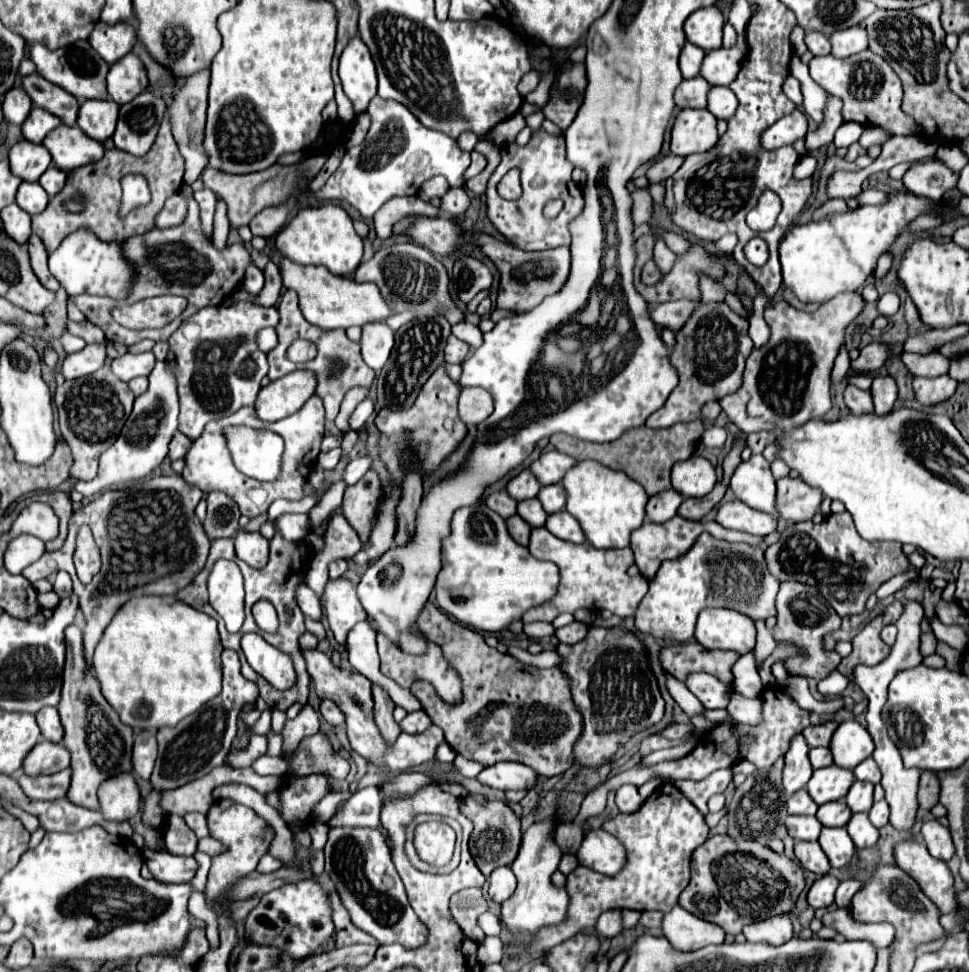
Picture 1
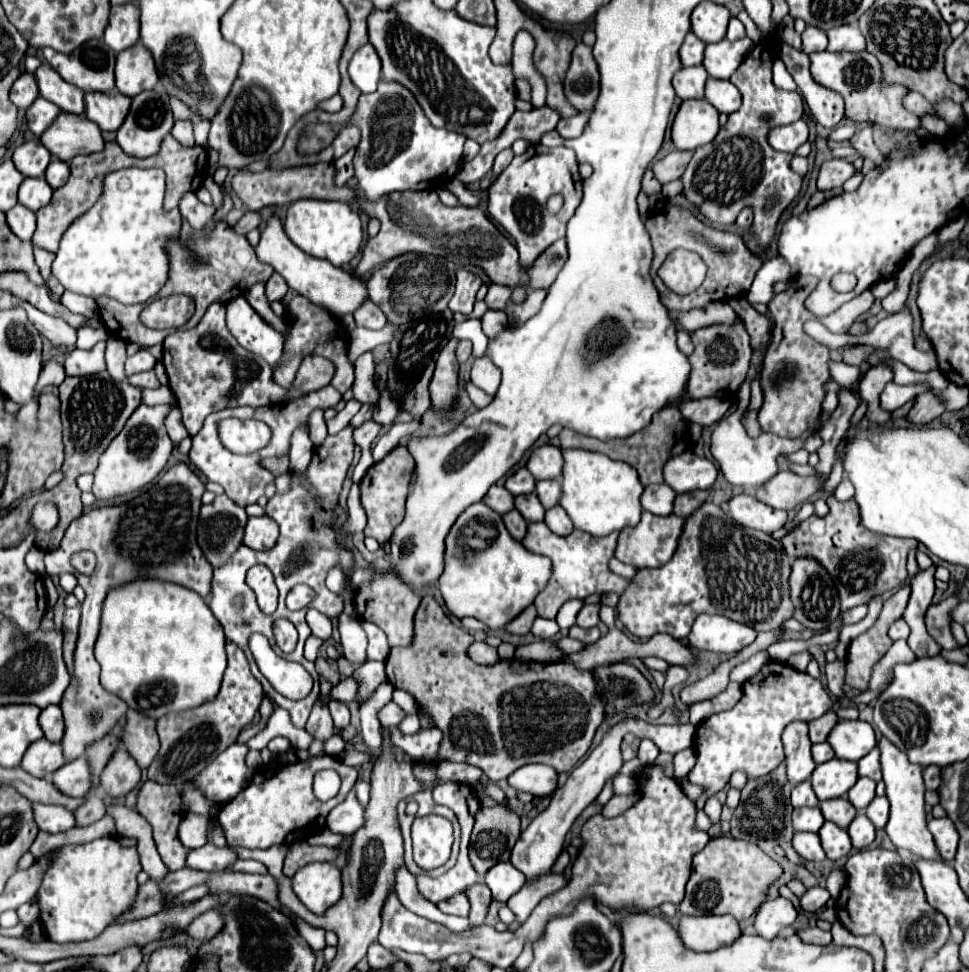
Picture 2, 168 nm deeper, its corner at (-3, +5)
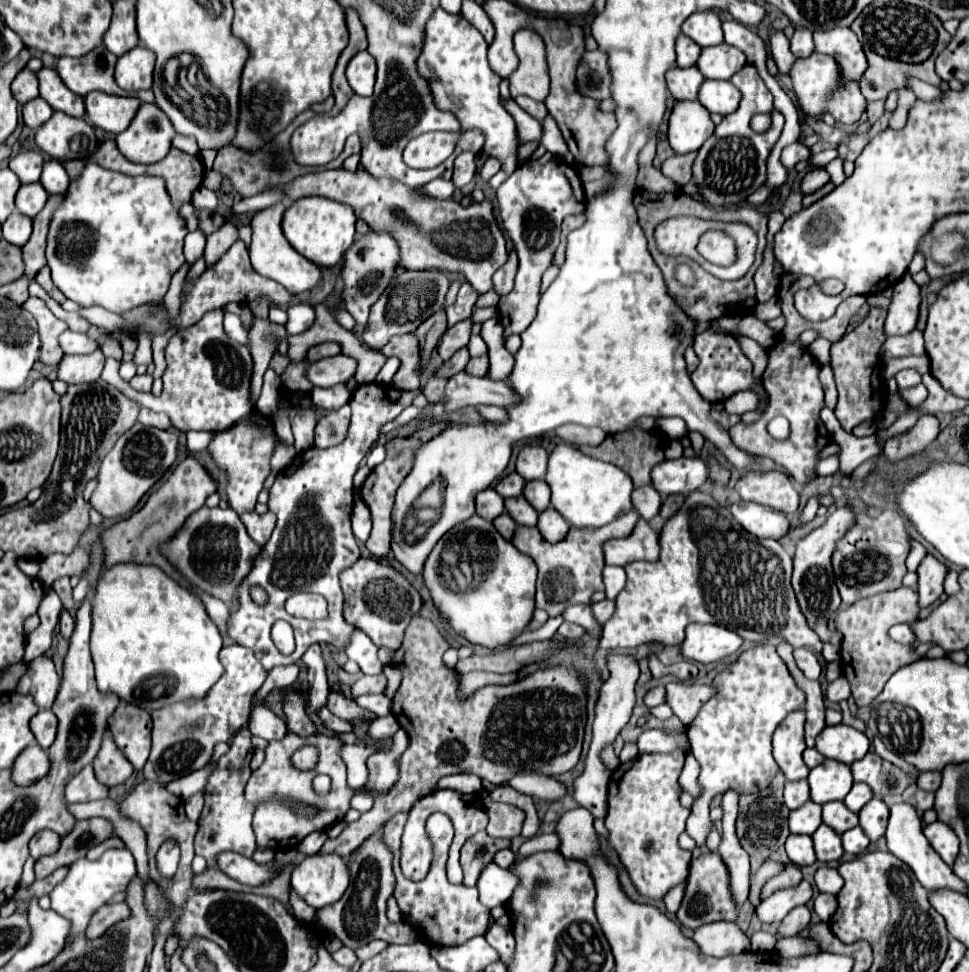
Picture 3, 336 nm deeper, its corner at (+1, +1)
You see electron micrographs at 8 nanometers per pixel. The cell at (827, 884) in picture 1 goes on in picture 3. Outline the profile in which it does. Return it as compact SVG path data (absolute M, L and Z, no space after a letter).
M799 905L795 907L781 923L779 927L779 937L787 937L787 935L797 935L801 933L811 921L811 911L807 909L807 905Z

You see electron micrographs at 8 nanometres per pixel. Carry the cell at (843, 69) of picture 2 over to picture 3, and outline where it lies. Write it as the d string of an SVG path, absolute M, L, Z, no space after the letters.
M813 53L805 59L799 59L793 65L793 91L797 95L799 107L807 115L821 115L829 113L839 125L853 125L859 121L859 117L867 111L867 101L859 91L857 81L847 81L841 75L841 67L831 55Z

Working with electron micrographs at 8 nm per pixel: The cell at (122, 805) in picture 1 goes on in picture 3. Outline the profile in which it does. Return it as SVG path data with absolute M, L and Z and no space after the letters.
M111 737L103 739L103 745L97 757L93 759L93 769L97 781L101 781L107 787L125 783L133 773L133 765L125 759L125 755L121 755L121 751L117 751L117 745Z

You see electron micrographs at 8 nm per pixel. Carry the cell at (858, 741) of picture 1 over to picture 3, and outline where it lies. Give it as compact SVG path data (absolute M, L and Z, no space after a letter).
M843 723L825 727L825 731L821 731L821 735L817 737L817 751L827 759L835 759L845 765L861 759L869 751L869 745L871 743L865 733Z

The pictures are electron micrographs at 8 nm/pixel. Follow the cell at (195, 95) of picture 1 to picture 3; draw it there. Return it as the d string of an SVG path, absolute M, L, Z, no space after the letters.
M175 135L173 137L173 147L175 149L181 149L181 151L185 151L185 153L191 153L191 155L199 155L199 147L197 147L197 141L193 141L191 137L187 137L187 135Z

